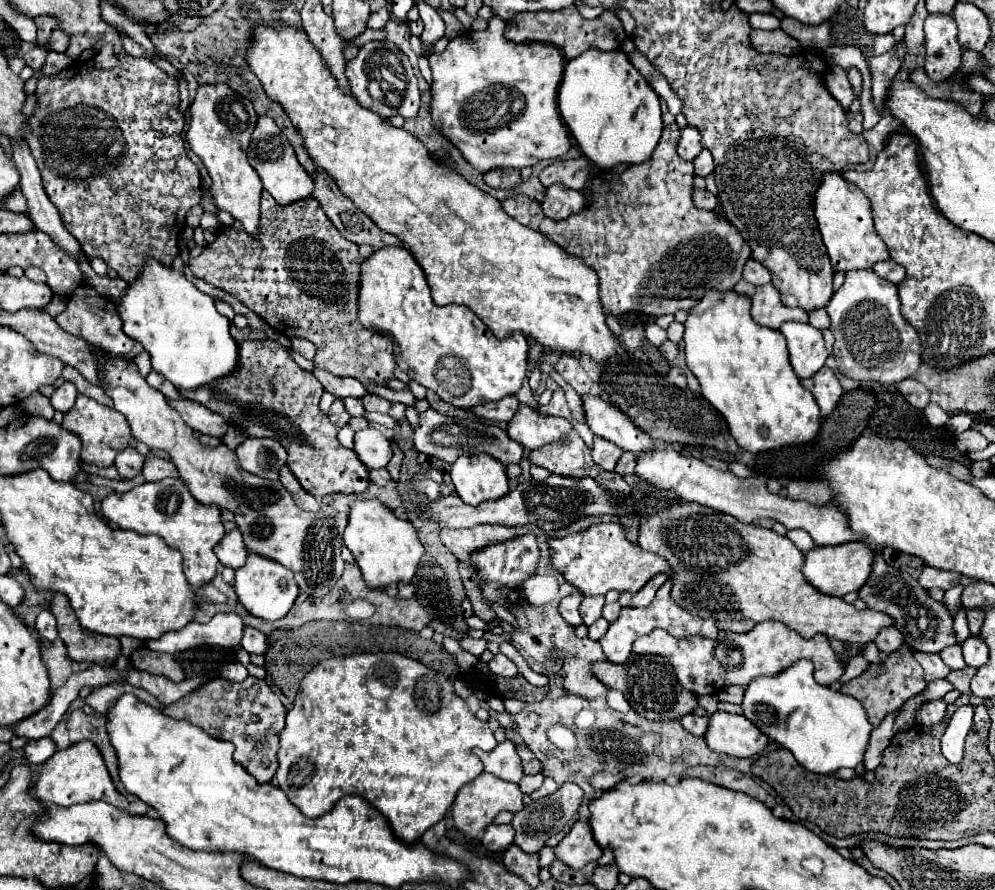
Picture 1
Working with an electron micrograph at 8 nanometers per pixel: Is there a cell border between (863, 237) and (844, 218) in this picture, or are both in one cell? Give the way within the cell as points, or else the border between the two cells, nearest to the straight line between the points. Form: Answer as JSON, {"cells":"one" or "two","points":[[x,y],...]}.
{"cells":"one","points":[[853,230]]}

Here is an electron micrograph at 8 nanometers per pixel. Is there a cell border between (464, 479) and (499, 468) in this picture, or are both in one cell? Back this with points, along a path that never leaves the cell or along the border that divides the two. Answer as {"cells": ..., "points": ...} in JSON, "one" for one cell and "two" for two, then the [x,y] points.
{"cells":"one","points":[[482,476]]}

